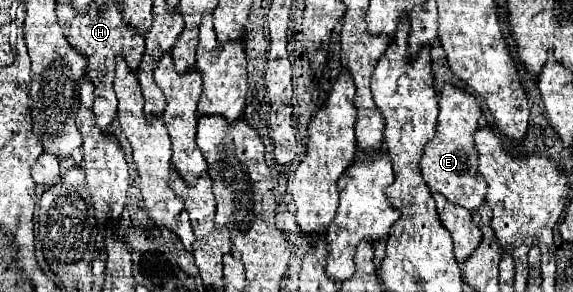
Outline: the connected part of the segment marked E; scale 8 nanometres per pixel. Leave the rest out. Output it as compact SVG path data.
M447 84L439 94L439 118L435 128L435 138L427 142L425 154L421 158L421 172L431 192L443 194L449 202L459 204L467 210L475 210L485 202L487 182L477 170L477 148L473 134L479 128L481 108L469 92Z

